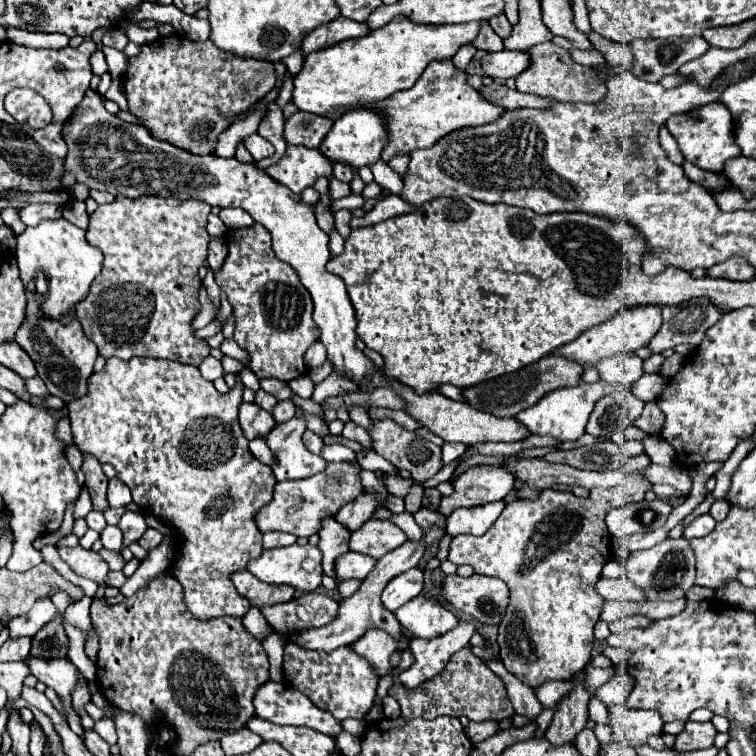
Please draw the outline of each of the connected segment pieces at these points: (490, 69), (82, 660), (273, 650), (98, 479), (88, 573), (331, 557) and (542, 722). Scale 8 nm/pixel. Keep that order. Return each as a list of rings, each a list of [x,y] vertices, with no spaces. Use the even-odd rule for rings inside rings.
[[[501,51],[501,53],[493,53],[493,55],[485,55],[481,59],[483,71],[493,77],[493,79],[509,79],[509,77],[517,77],[519,73],[523,73],[529,65],[529,53],[527,51]]]
[[[61,615],[61,623],[63,623],[63,629],[65,629],[65,633],[67,633],[67,657],[69,657],[69,661],[71,661],[89,681],[93,681],[93,679],[97,677],[97,675],[95,675],[95,663],[91,663],[91,661],[87,659],[85,651],[83,651],[83,641],[85,641],[85,637],[83,637],[81,629],[73,627],[63,615]]]
[[[273,631],[269,637],[265,637],[263,641],[263,649],[267,651],[269,655],[269,661],[271,661],[271,681],[277,681],[277,683],[283,683],[283,656],[284,656],[284,647],[287,643],[287,637]]]
[[[85,455],[85,463],[83,463],[83,471],[85,471],[85,485],[89,489],[91,501],[93,501],[93,509],[95,511],[105,511],[109,507],[107,503],[107,477],[101,471],[101,463],[97,463],[97,459],[93,459],[91,455]]]
[[[57,547],[61,559],[81,577],[93,579],[97,583],[105,583],[105,575],[109,573],[107,563],[91,549],[83,547]]]
[[[325,519],[325,523],[321,525],[319,531],[319,549],[323,553],[323,573],[333,577],[337,581],[335,575],[335,563],[337,559],[349,551],[349,531],[341,525],[337,525],[335,519]]]
[[[543,709],[543,713],[537,717],[537,731],[535,731],[535,737],[537,739],[541,739],[543,735],[545,735],[545,731],[547,731],[547,727],[549,727],[549,723],[551,723],[551,717],[553,717],[553,713],[549,711],[549,709]]]

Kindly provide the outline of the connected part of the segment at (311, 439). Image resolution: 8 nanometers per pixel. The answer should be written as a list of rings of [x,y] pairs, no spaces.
[[[305,431],[305,435],[303,435],[303,443],[309,447],[309,451],[313,451],[315,455],[319,455],[321,453],[321,449],[323,449],[323,439],[317,435],[317,433],[313,433],[313,431]]]

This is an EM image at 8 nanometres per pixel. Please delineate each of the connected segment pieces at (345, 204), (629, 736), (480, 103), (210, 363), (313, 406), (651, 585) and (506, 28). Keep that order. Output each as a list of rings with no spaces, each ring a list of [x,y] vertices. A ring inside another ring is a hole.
[[[347,195],[347,197],[335,201],[337,211],[339,211],[339,209],[349,209],[349,211],[353,211],[353,209],[363,207],[363,203],[365,203],[365,199],[363,199],[363,197],[355,197],[355,195]]]
[[[611,705],[609,717],[613,725],[623,727],[625,743],[647,743],[649,735],[663,733],[663,719],[657,711],[629,709],[627,705]]]
[[[431,63],[425,69],[425,75],[417,79],[417,83],[411,89],[397,91],[389,99],[377,101],[377,103],[359,103],[357,107],[373,109],[383,115],[387,125],[387,145],[381,153],[383,161],[389,161],[395,155],[409,153],[419,147],[431,147],[441,139],[441,135],[447,135],[449,131],[461,129],[461,127],[473,127],[473,125],[485,125],[495,119],[499,119],[501,113],[505,113],[503,107],[491,105],[485,101],[479,91],[467,85],[467,73],[459,73],[453,63]]]
[[[211,355],[203,359],[203,363],[199,365],[199,371],[201,371],[201,375],[203,375],[207,381],[215,381],[215,379],[219,379],[219,377],[225,375],[225,371],[223,371],[223,367],[221,367],[221,361],[215,359],[215,357],[211,357]]]
[[[292,393],[291,399],[295,403],[295,405],[301,407],[303,411],[312,415],[314,414],[315,416],[319,416],[319,418],[326,422],[320,404],[313,402],[311,399],[303,399],[295,395],[294,393]]]
[[[685,537],[665,539],[651,549],[631,553],[625,561],[625,575],[635,575],[635,583],[643,587],[649,601],[675,601],[685,597],[695,583],[695,555]]]
[[[499,15],[499,17],[493,17],[493,21],[489,21],[489,25],[493,27],[493,31],[501,37],[501,39],[507,39],[511,35],[511,23],[507,21],[505,15]]]

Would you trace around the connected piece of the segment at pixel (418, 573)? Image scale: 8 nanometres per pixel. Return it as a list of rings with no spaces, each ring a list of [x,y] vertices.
[[[419,567],[409,569],[387,583],[387,587],[383,589],[383,595],[381,595],[381,603],[387,611],[395,613],[401,605],[405,605],[413,597],[417,597],[421,593],[421,589],[423,589],[423,571]]]

